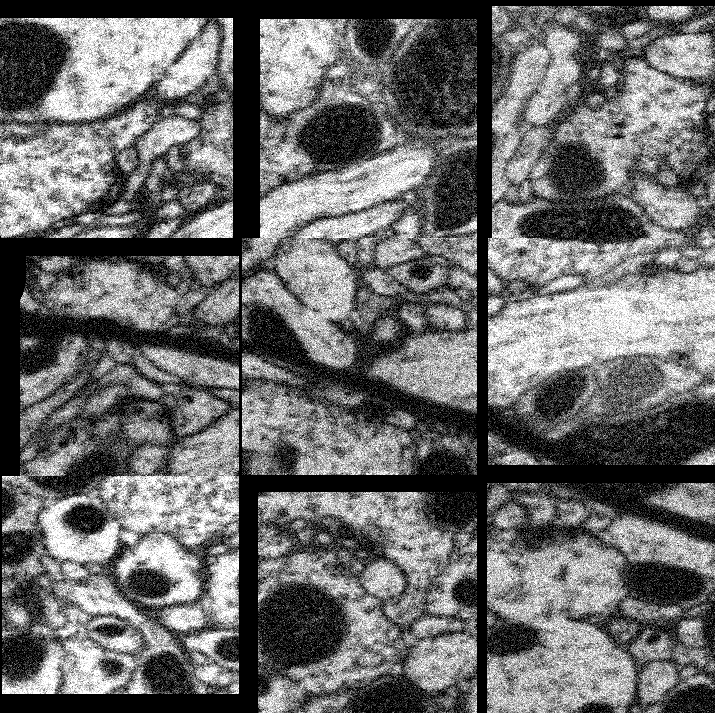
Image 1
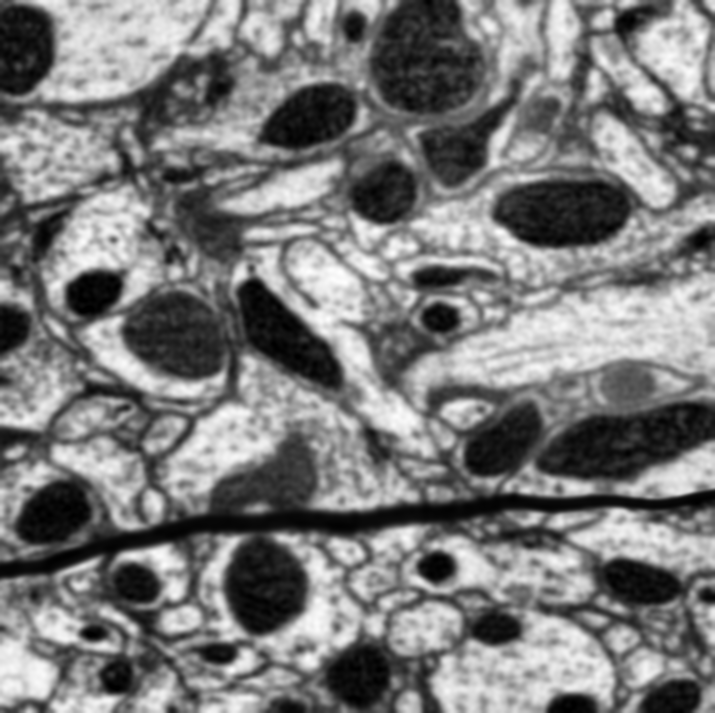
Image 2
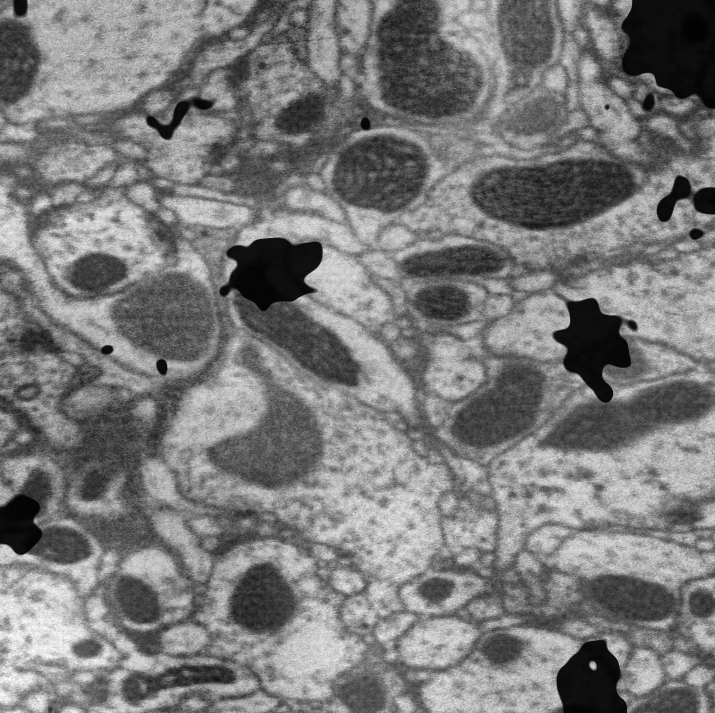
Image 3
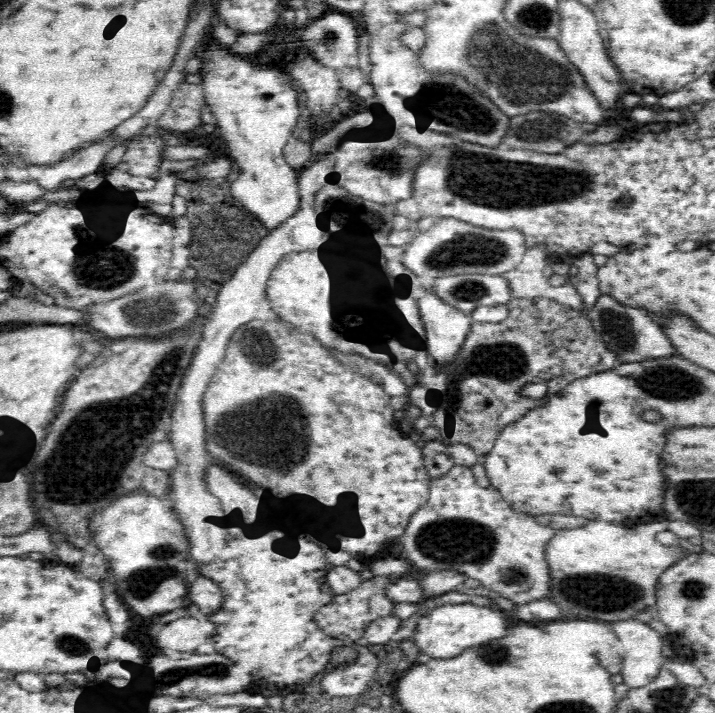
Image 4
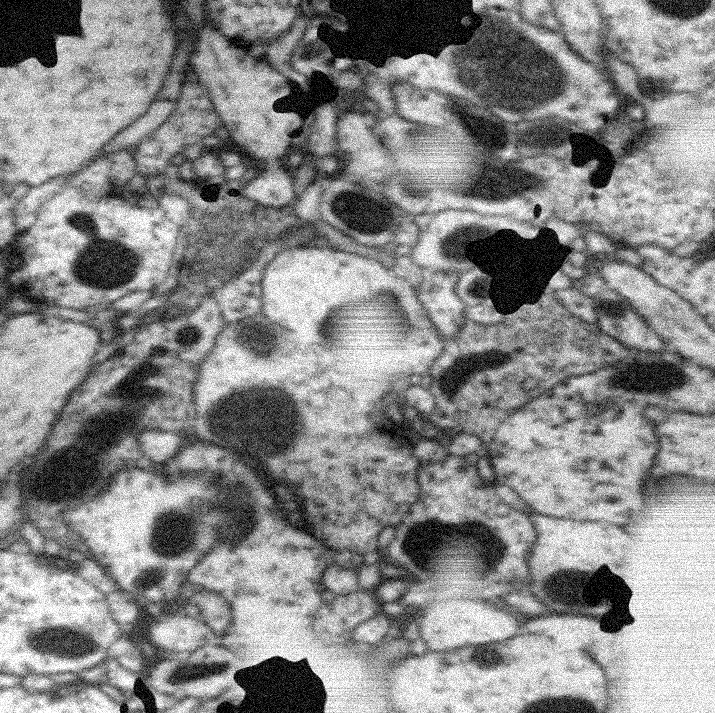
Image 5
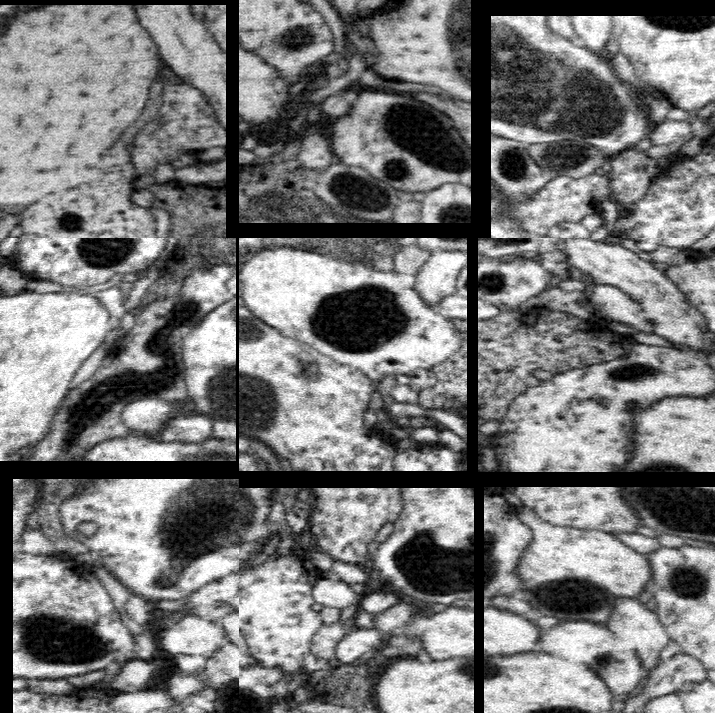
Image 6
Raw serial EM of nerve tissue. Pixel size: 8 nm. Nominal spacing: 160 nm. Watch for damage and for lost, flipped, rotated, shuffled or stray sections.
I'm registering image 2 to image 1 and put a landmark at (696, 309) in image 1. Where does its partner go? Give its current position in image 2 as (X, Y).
(692, 323)

